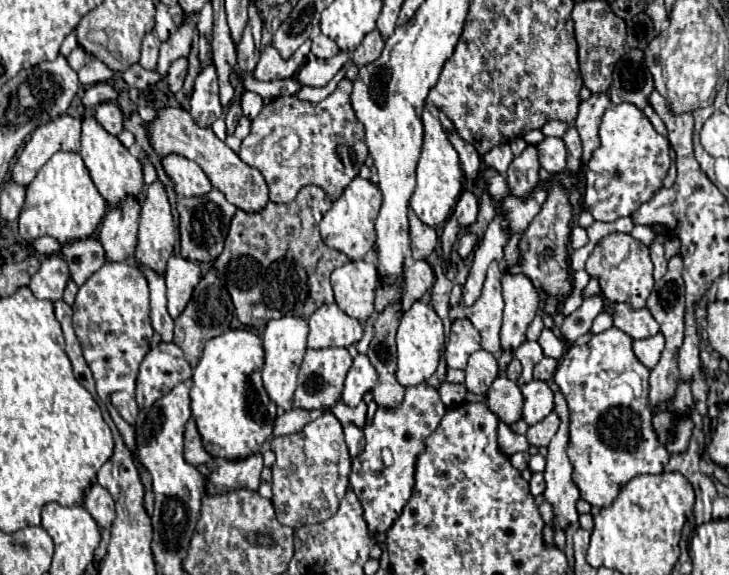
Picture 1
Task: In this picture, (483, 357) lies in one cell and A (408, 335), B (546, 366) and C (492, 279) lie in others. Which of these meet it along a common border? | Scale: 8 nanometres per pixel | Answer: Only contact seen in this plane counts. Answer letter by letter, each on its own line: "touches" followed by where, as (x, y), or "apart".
A: apart
B: apart
C: touches (489, 352)

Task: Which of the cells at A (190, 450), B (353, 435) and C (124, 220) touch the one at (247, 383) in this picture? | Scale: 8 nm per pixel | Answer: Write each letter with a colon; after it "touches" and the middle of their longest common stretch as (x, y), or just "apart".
A: touches (201, 440)
B: apart
C: apart

